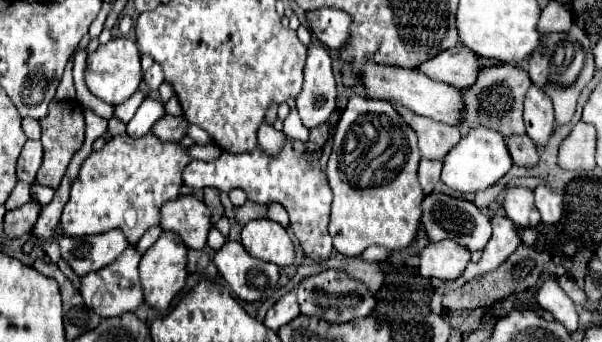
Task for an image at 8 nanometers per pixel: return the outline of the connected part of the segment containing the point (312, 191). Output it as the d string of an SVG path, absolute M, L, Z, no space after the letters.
M336 109L324 125L310 129L310 139L306 143L286 137L278 155L268 155L264 149L258 147L248 153L222 151L218 159L206 163L194 159L184 169L184 185L194 189L214 187L226 193L232 189L242 189L246 191L248 201L260 205L280 203L290 215L290 227L294 229L302 251L314 261L326 261L332 253L332 237L328 235L332 191L326 177L326 163L330 157L330 145L334 141L338 121L340 113Z

